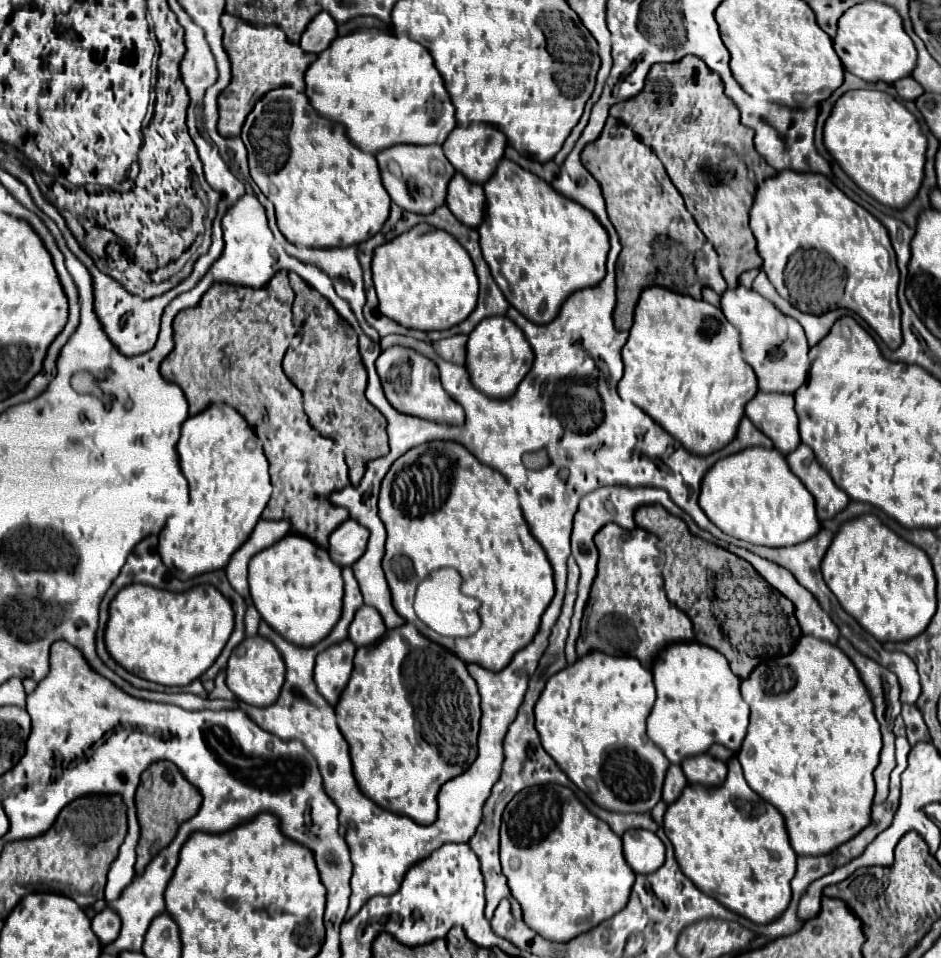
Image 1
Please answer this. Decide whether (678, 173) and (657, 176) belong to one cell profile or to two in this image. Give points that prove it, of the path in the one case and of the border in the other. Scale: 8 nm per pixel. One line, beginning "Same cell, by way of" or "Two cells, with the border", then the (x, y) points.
Two cells, with the border (641, 141), (657, 154), (657, 157), (659, 157), (667, 170), (669, 179), (671, 179), (677, 191), (683, 196), (689, 212)

